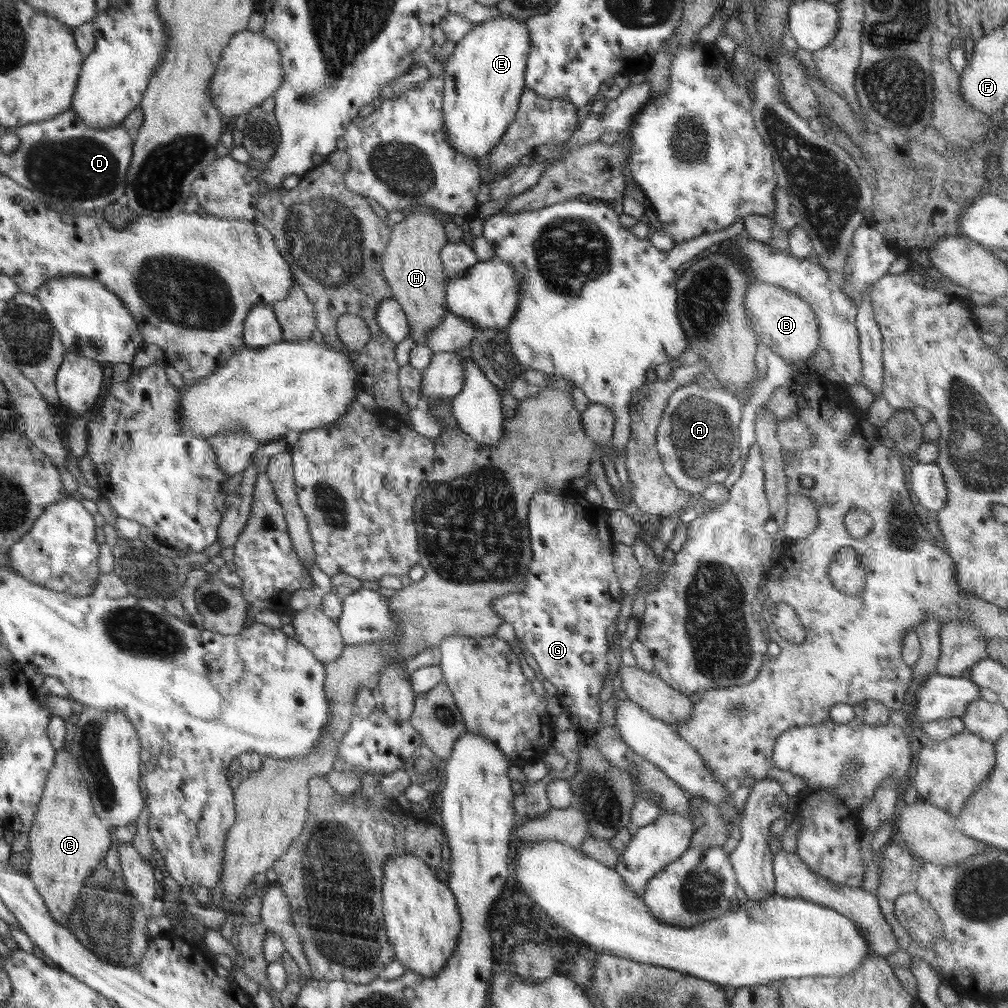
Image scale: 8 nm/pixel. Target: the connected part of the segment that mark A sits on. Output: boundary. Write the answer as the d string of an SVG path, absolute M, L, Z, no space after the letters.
M694 382L672 392L657 428L656 448L664 470L675 486L699 496L710 484L725 482L732 466L740 458L738 424L740 424L742 410L743 405L736 398L736 394L719 385L701 388Z

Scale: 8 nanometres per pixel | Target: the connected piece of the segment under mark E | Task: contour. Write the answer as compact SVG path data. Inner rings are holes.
M506 14L476 24L456 43L440 78L444 80L443 113L447 139L458 152L478 163L496 148L519 108L520 97L526 87L525 72L530 51L531 40L527 24Z

